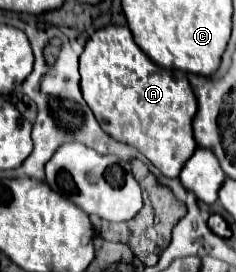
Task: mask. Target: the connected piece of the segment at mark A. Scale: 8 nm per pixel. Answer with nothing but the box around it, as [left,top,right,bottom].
[79,24,197,178]

